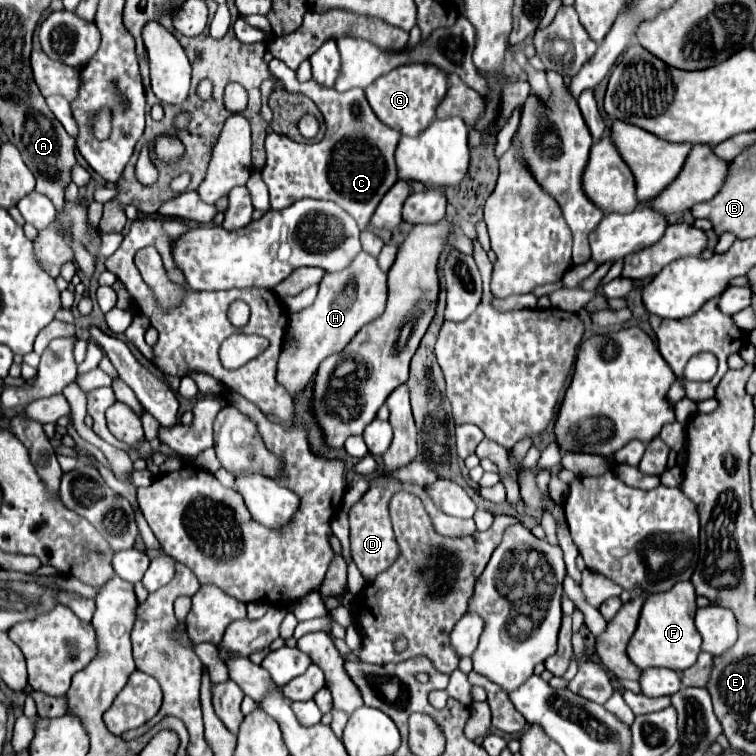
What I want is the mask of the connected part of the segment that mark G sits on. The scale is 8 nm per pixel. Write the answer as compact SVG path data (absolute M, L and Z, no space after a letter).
M422 62L404 64L376 78L376 82L372 82L366 88L368 102L380 122L398 130L402 136L416 136L422 130L426 130L426 126L434 120L436 108L448 90L446 78L448 76L432 64L422 64Z

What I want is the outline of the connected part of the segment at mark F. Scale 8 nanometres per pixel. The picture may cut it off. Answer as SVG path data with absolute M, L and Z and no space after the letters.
M680 582L664 594L648 596L646 604L642 606L638 628L632 634L626 648L628 658L640 670L660 666L682 672L690 668L696 662L702 644L702 638L694 626L694 614L696 614L696 592L692 582Z

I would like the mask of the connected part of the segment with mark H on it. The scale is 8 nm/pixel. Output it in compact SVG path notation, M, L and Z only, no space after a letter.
M360 252L356 260L342 272L326 274L322 278L314 304L288 316L290 320L286 328L286 342L278 358L276 380L286 388L292 400L300 390L304 390L304 386L308 386L320 362L332 354L338 354L338 350L344 350L344 346L362 326L376 320L384 312L384 306L386 274L380 270L376 258L366 252Z

